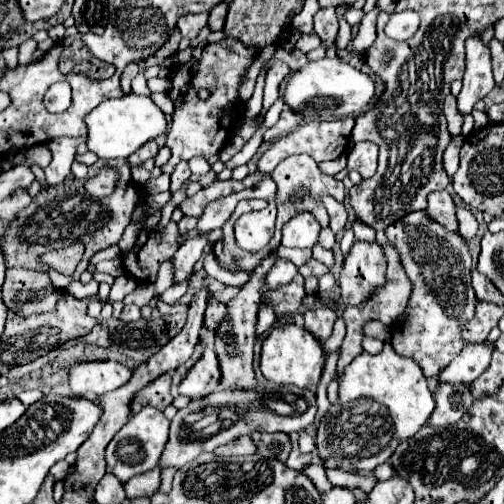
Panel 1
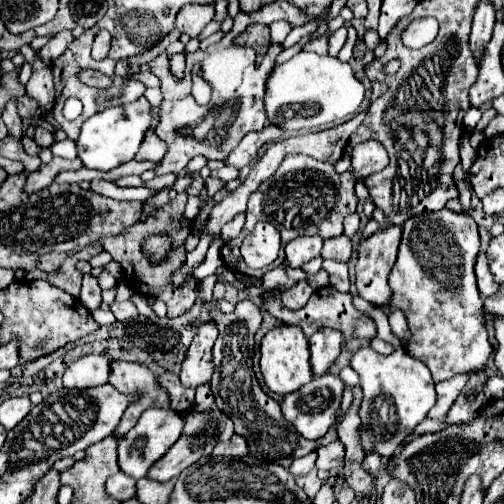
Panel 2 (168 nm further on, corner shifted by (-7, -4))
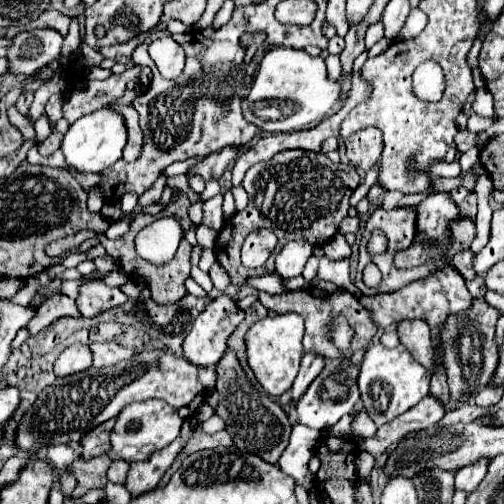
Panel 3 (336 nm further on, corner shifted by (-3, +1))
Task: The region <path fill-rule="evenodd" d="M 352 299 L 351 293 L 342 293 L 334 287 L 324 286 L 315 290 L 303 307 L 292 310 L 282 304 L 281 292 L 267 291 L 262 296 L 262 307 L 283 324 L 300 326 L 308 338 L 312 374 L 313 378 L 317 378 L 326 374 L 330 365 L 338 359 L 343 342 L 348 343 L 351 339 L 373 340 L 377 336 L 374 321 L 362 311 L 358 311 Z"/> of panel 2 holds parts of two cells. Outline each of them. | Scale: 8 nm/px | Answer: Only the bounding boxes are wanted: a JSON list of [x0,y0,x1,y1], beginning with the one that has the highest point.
[[262,286,376,343],[308,330,343,378]]

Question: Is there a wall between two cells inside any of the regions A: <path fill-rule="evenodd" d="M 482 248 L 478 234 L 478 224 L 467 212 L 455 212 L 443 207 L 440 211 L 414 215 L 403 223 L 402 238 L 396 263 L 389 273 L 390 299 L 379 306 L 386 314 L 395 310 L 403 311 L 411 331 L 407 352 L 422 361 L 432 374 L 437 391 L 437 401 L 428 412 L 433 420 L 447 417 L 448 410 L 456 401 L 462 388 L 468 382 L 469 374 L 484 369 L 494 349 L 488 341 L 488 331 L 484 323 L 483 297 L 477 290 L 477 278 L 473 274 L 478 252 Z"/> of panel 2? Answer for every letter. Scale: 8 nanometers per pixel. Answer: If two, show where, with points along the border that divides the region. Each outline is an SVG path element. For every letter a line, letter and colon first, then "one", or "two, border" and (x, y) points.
A: two, border (468, 374), (456, 374), (453, 377), (436, 383)

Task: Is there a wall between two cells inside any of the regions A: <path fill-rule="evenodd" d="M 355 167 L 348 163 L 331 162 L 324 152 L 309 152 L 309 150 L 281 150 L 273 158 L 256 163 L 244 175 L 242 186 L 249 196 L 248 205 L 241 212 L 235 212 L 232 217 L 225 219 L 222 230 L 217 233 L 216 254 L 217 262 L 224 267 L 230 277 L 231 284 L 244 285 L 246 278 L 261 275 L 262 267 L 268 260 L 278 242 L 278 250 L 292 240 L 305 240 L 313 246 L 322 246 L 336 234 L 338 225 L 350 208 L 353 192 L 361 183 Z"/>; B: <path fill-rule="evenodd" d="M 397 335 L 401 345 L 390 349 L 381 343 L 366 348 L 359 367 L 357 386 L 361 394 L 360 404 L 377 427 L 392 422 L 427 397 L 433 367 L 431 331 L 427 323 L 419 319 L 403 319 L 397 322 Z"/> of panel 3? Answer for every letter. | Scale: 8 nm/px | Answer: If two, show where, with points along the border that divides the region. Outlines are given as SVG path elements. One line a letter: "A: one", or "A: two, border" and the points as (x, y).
A: two, border (277, 241), (269, 229), (259, 227), (241, 243), (240, 260), (248, 268), (261, 270)
B: two, border (400, 345), (403, 345), (431, 374)

